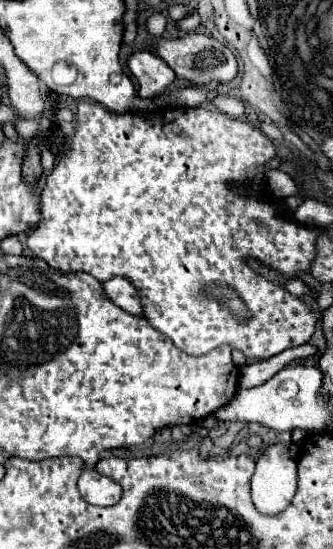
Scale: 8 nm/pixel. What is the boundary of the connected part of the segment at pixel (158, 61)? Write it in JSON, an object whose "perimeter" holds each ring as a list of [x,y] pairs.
{"perimeter":[[[139,51],[131,55],[129,69],[141,85],[141,97],[149,97],[149,99],[161,97],[175,81],[173,69],[167,67],[161,57],[151,55],[149,51]]]}

